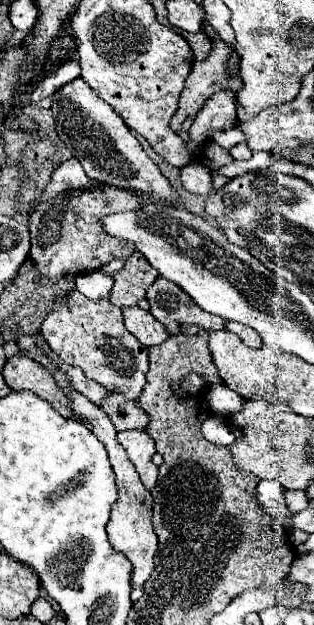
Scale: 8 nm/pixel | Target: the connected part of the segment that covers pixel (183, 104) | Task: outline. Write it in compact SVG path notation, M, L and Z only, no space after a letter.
M210 36L210 42L212 42L212 50L210 50L210 56L206 56L206 60L202 62L194 62L192 64L192 70L184 82L184 90L180 94L180 102L178 102L178 110L174 112L172 120L170 120L170 128L174 132L180 132L182 128L182 122L186 118L194 118L202 106L206 104L208 98L212 98L216 92L222 92L222 90L232 90L232 92L238 92L242 88L242 78L240 76L234 76L238 72L234 72L234 68L230 68L230 44L224 42L220 36Z

